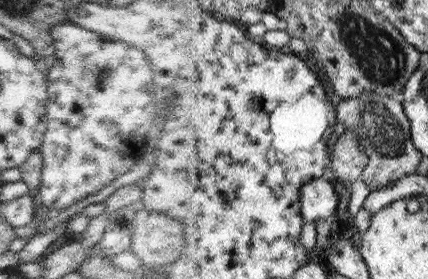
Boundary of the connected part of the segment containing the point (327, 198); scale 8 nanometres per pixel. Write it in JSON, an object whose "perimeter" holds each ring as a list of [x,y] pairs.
{"perimeter":[[[319,178],[302,188],[302,213],[307,221],[337,220],[339,194],[335,187],[329,178]]]}

